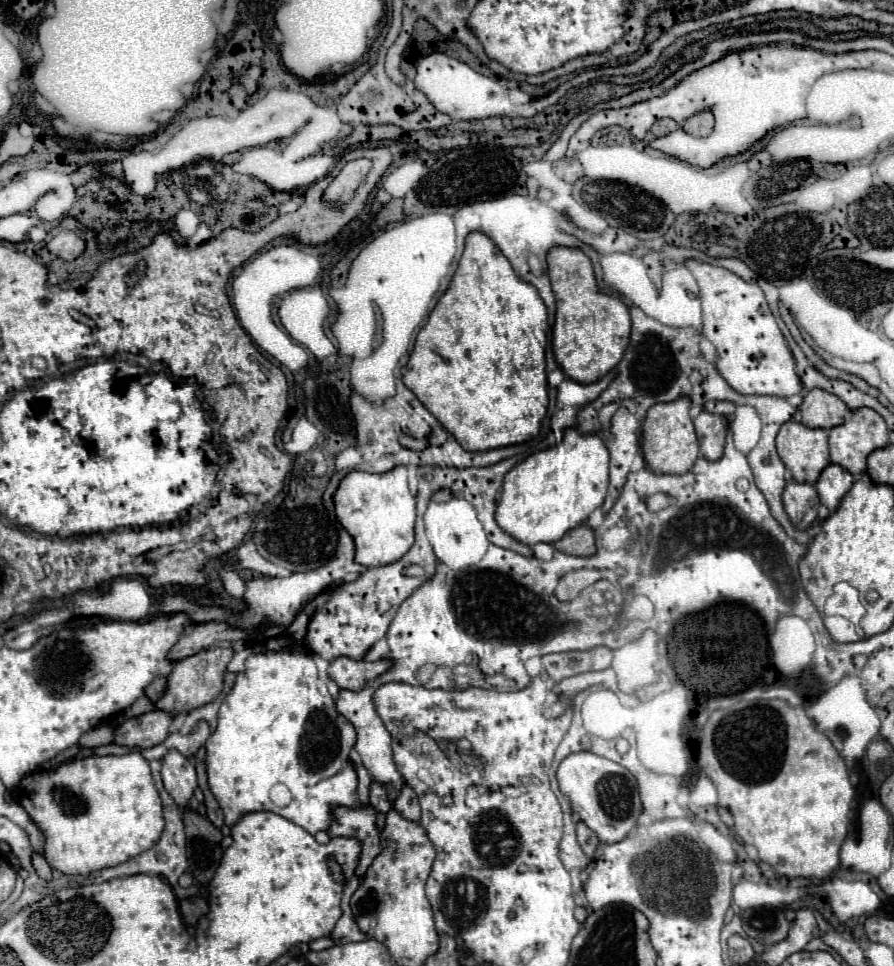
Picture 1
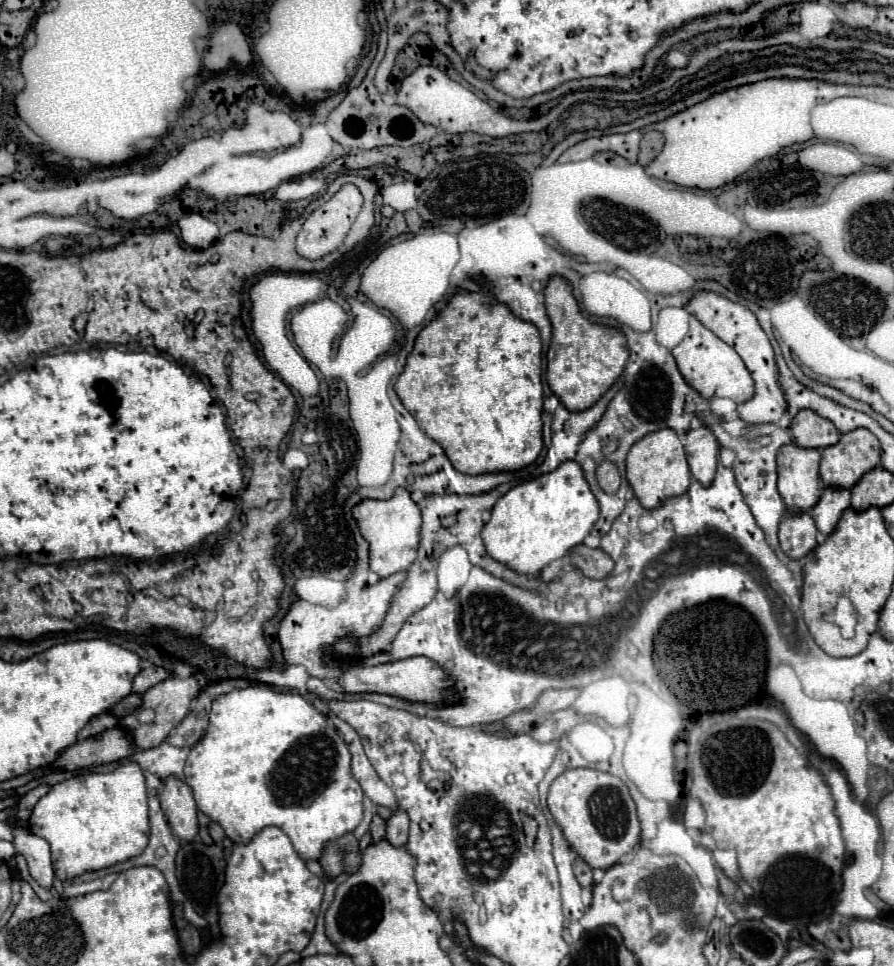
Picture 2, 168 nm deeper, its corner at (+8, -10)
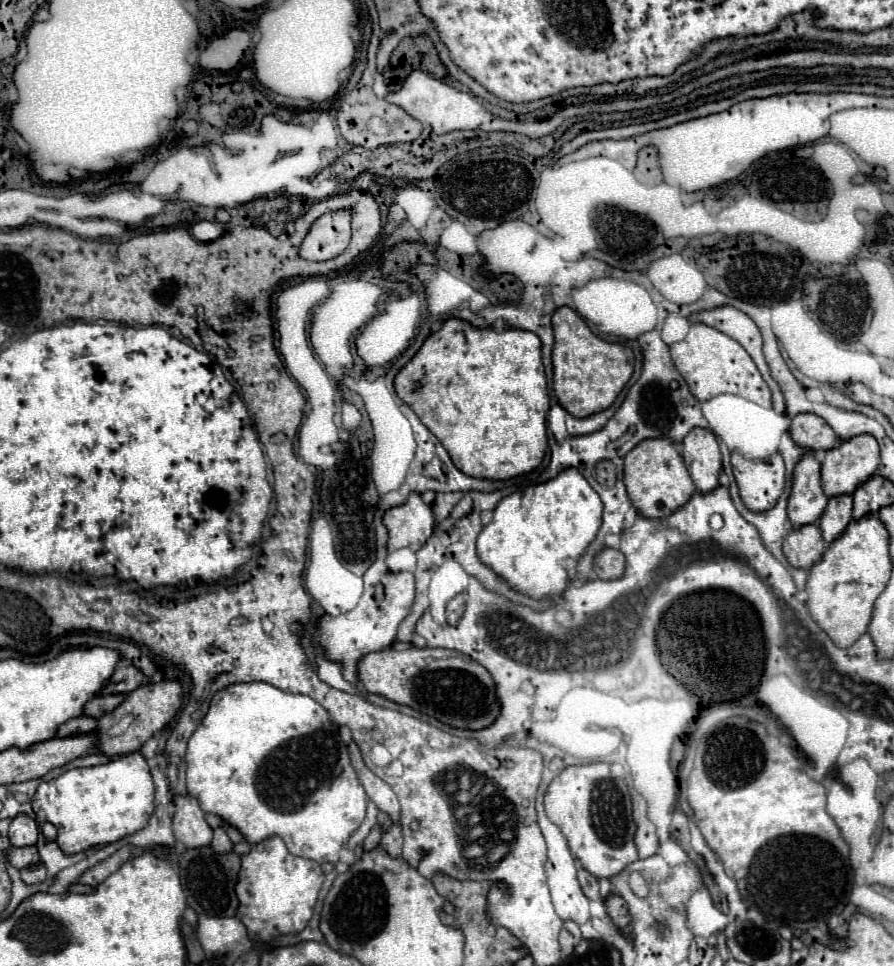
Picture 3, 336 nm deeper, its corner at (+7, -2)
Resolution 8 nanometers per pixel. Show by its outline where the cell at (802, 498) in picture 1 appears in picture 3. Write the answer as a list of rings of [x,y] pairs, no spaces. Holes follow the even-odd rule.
[[[811,523],[811,525],[801,525],[799,529],[793,529],[785,537],[783,553],[793,567],[809,569],[815,561],[819,561],[825,545],[827,543],[823,541],[819,527],[815,523]]]

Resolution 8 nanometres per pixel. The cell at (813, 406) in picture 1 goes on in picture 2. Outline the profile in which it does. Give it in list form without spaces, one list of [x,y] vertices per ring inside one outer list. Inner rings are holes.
[[[810,409],[800,411],[792,419],[790,431],[792,431],[794,443],[798,447],[806,447],[806,449],[820,449],[826,445],[836,445],[840,441],[840,433],[834,427],[834,423],[816,415]]]

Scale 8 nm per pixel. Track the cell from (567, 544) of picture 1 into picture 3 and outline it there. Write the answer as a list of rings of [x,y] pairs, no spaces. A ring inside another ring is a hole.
[[[601,549],[595,555],[593,571],[599,579],[617,579],[623,575],[625,569],[625,557],[617,549]]]

